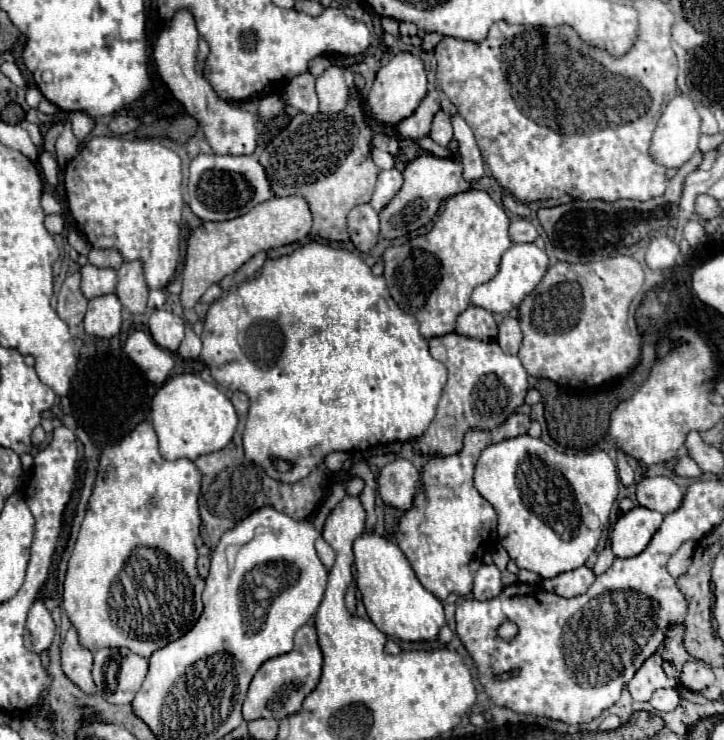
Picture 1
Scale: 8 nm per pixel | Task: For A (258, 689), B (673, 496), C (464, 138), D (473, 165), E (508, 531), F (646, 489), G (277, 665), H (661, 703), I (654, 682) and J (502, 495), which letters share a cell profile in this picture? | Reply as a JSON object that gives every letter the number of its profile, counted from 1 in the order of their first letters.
{"A":1,"B":2,"C":3,"D":3,"E":4,"F":2,"G":1,"H":5,"I":6,"J":4}

